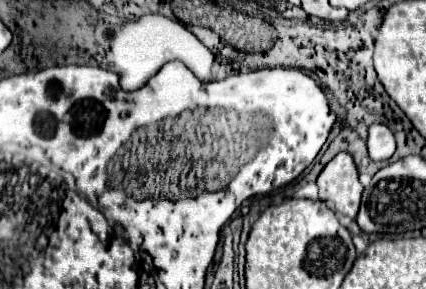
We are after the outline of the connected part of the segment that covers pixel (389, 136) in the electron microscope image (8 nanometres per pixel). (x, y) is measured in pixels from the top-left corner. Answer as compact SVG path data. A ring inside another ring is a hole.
M371 124L369 136L367 136L367 148L369 156L375 162L389 160L395 152L395 136L385 124Z

